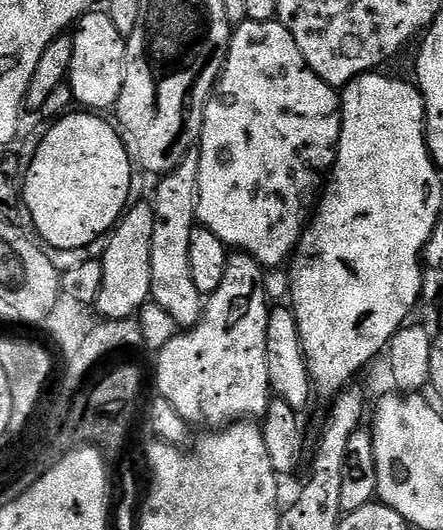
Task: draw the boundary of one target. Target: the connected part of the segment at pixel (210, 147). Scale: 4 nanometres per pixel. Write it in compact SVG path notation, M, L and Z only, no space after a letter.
M245 19L242 24L232 29L229 37L229 49L225 55L225 65L221 67L221 77L217 79L217 87L210 96L205 113L197 157L197 177L199 178L199 194L197 195L197 218L200 227L211 230L230 249L246 256L254 256L262 269L280 268L292 257L301 233L305 231L319 200L319 193L330 175L333 163L337 160L337 143L341 133L341 97L338 89L319 78L307 66L299 46L295 46L295 38L291 30L281 25L280 20L255 22Z

